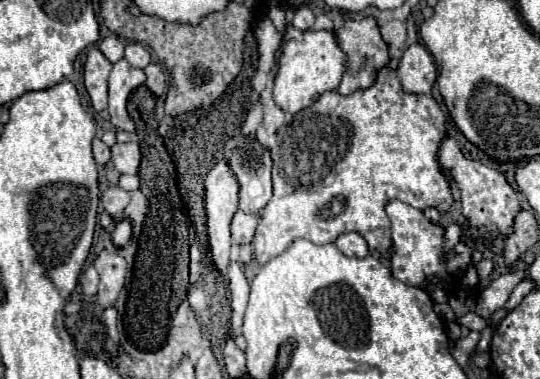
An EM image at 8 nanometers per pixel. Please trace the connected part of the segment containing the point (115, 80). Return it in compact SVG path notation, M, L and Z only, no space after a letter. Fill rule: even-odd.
M120 59L118 63L114 63L110 79L108 79L108 111L110 111L110 121L114 127L126 131L126 133L134 133L134 121L130 119L126 108L129 96L138 88L138 85L144 84L146 81L146 73L142 69L130 67L130 63L126 63L126 59Z

